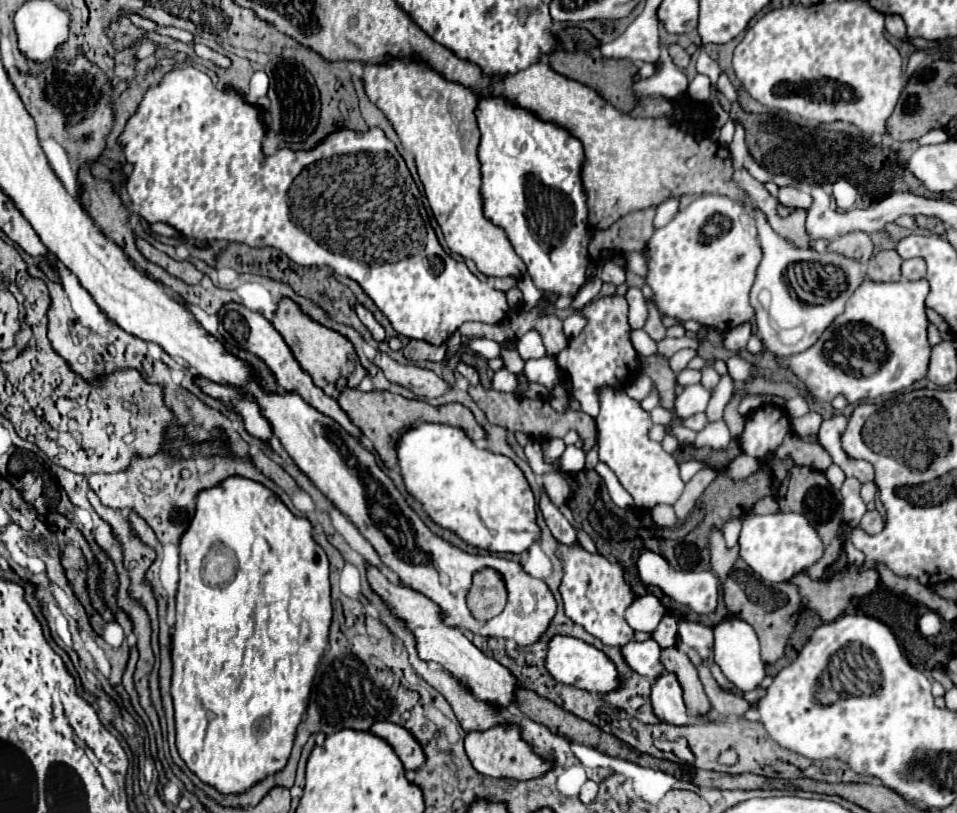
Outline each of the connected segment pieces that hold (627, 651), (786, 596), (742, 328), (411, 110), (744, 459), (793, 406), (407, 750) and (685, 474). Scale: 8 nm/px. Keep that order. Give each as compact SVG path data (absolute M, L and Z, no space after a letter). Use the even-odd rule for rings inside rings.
M654 640L644 642L628 642L620 648L624 662L638 672L640 676L648 678L650 682L656 680L662 674L662 662L660 662L660 646Z
M742 558L736 560L732 570L734 572L730 572L728 580L724 582L724 602L736 618L748 622L754 628L762 648L762 660L766 664L774 664L784 656L786 642L796 626L796 618L800 614L800 594L796 586L788 586L790 582L784 582L784 584L770 582L770 592L768 592L768 586L764 584L764 580L752 574L752 570L748 570Z
M746 322L746 324L740 324L740 326L736 326L736 328L732 328L732 330L726 332L724 346L730 352L738 352L738 350L742 350L746 346L748 338L750 338L750 324Z
M414 58L364 66L364 88L368 98L394 126L402 146L412 152L430 210L442 228L448 248L464 258L472 258L484 276L512 276L520 280L526 274L522 258L514 252L504 228L488 222L482 210L480 162L476 158L480 130L474 114L478 98L474 92L444 80Z
M740 454L736 456L732 462L730 462L730 468L726 470L726 474L732 478L732 480L744 480L748 478L750 474L754 474L756 470L760 468L760 462L748 454Z
M799 394L786 403L786 410L790 418L798 418L809 413L809 406L804 396Z
M374 722L368 732L386 740L406 770L416 770L424 764L426 758L424 758L420 744L416 742L416 738L406 728L392 724L392 722Z
M690 460L690 461L681 463L679 465L680 477L686 483L703 467L705 467L705 464L698 462L696 460Z

